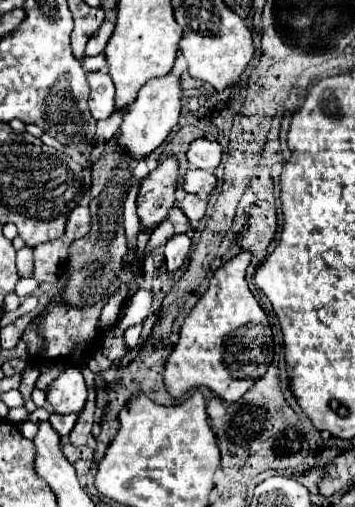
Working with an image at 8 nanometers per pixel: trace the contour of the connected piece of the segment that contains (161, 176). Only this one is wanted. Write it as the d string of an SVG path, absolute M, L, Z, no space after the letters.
M168 157L142 183L136 197L138 217L144 233L152 233L174 205L174 191L178 179L178 161Z

